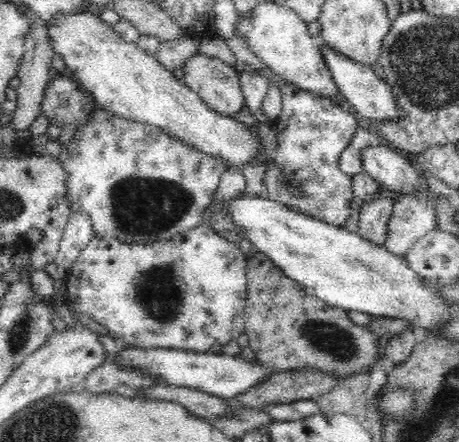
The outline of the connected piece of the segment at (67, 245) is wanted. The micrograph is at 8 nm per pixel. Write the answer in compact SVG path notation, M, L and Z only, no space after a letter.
M72 212L66 225L63 239L57 257L53 261L56 265L56 279L66 278L73 264L80 256L81 249L94 237L92 219L86 212Z

